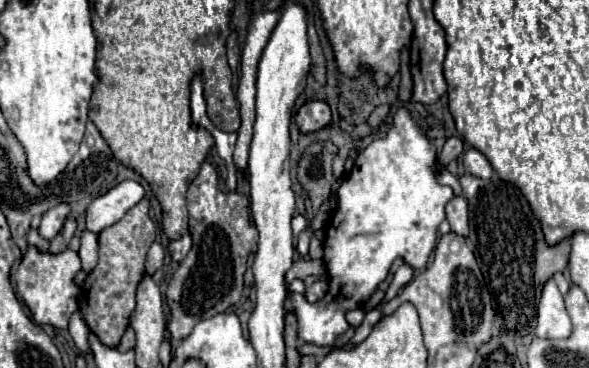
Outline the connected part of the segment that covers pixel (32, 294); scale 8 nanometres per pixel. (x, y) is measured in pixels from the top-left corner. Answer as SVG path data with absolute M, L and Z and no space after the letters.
M28 246L18 272L16 272L16 290L32 312L32 318L38 324L50 324L54 328L68 328L68 318L78 310L78 286L74 282L76 274L82 270L80 256L74 250L64 250L60 254L40 252L36 246Z

